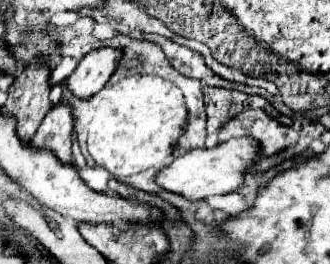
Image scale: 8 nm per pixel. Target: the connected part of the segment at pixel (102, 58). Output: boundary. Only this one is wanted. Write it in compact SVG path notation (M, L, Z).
M104 47L90 51L74 69L74 73L66 79L66 87L78 99L90 99L96 95L112 77L118 67L122 51Z

